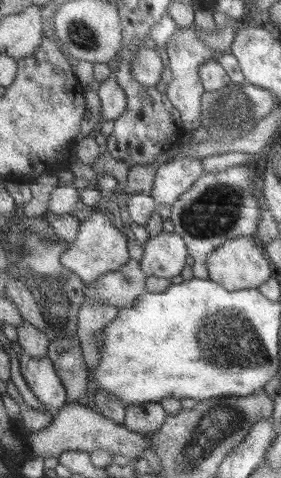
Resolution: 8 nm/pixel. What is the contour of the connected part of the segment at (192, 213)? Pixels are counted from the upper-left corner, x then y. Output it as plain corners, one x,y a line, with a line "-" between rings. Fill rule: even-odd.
241,164
228,167
224,171
204,172
192,188
172,205
170,220
174,224
173,232
184,239
188,254
194,260
192,267
196,278
209,279
206,266
208,253
226,241
252,237
258,228
260,207
258,198
253,194
251,171
248,172
250,169
246,166

